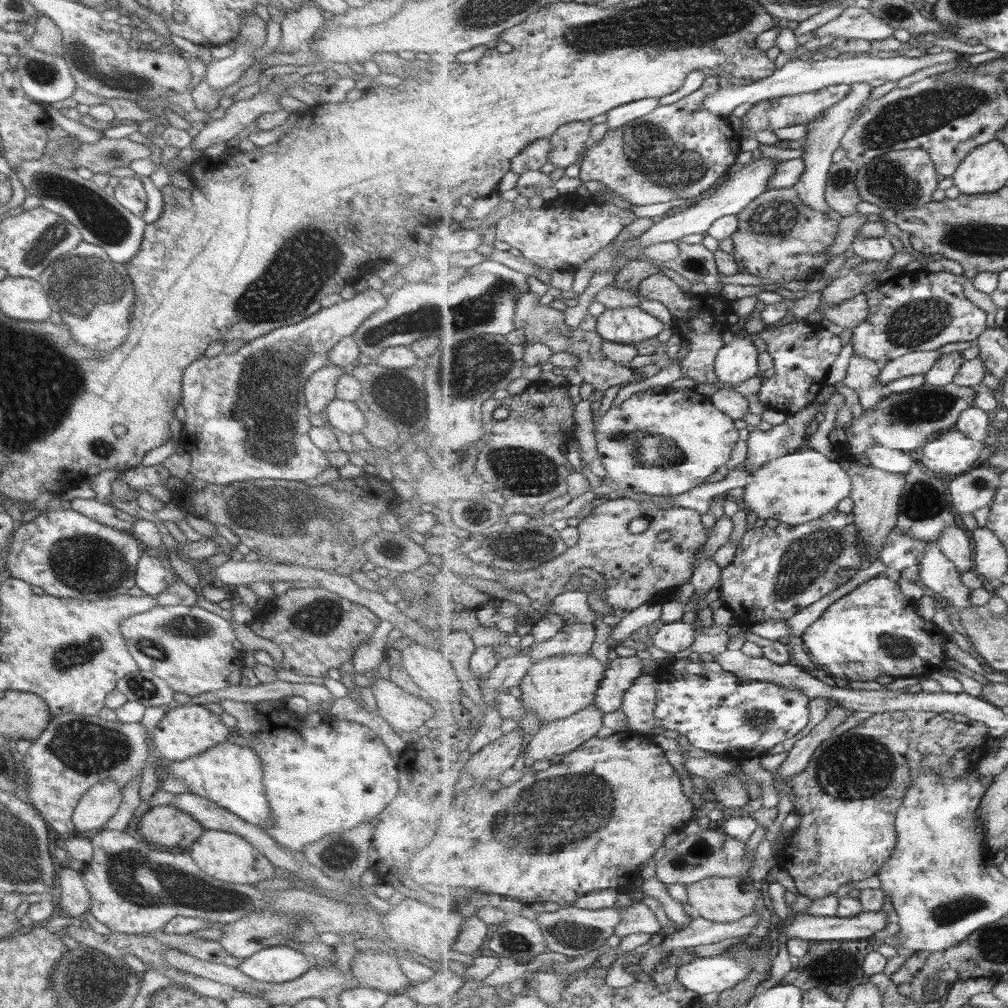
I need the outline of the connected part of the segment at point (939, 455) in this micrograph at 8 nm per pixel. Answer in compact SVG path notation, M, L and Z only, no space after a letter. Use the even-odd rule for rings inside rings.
M953 428L924 446L920 463L924 463L931 471L941 476L963 475L973 470L983 449L983 441L969 438Z

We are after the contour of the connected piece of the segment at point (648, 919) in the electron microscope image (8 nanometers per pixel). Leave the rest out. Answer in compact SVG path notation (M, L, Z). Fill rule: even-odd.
M645 902L631 903L623 912L621 922L616 929L616 936L620 939L630 934L646 933L658 934L662 922L655 911Z

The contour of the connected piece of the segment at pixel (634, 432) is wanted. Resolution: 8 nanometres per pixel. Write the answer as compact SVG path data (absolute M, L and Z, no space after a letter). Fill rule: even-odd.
M694 388L673 389L661 391L656 394L651 392L637 392L619 406L612 406L609 408L596 426L600 461L607 472L607 480L621 491L631 490L632 492L643 492L648 495L664 497L675 497L680 494L685 494L691 489L703 485L711 474L715 474L721 466L725 465L725 462L729 462L731 452L733 452L733 448L735 448L735 444L737 444L737 440L739 440L739 430L737 430L737 426L735 426L733 420L734 418L731 418L730 415L719 410L719 407L715 407L714 404L711 403L709 397L699 394L699 392L695 392Z

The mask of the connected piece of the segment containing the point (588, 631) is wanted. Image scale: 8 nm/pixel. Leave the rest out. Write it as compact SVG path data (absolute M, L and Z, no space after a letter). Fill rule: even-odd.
M593 623L565 624L551 640L531 644L527 650L533 658L540 661L554 656L590 654L589 650L595 644L595 634L597 632Z

